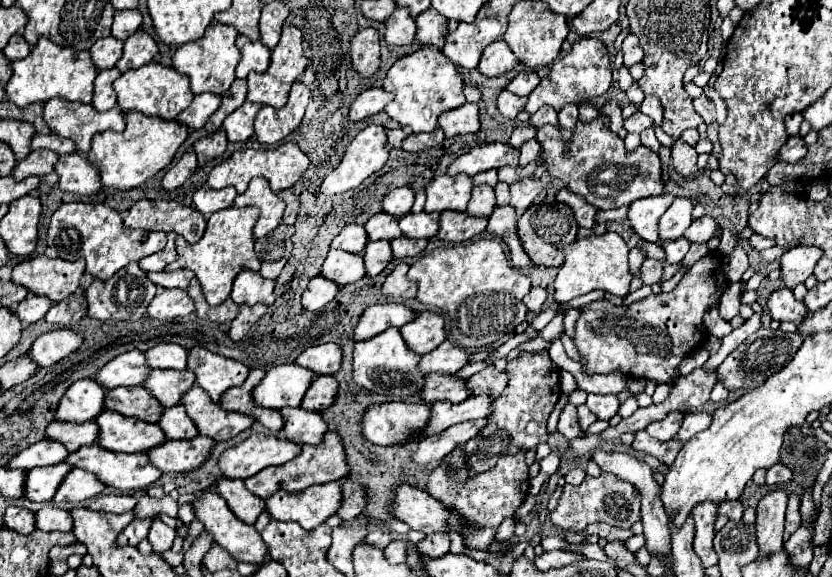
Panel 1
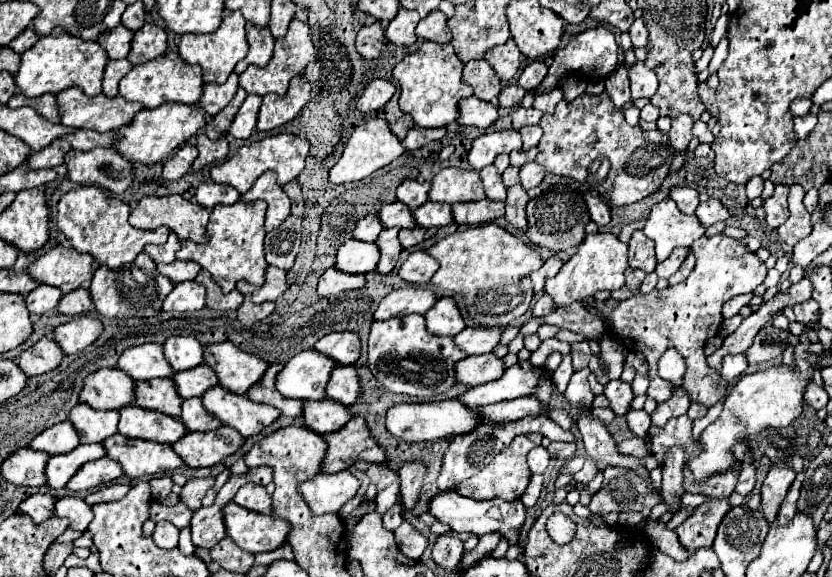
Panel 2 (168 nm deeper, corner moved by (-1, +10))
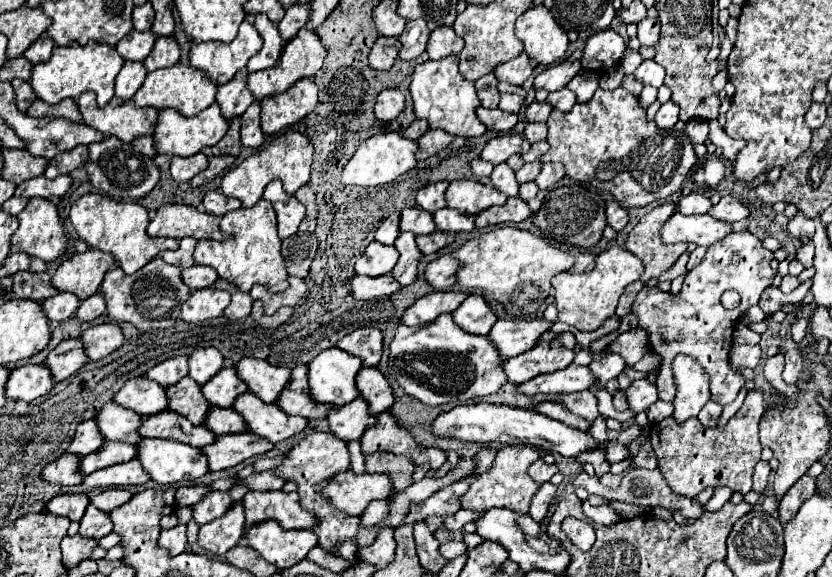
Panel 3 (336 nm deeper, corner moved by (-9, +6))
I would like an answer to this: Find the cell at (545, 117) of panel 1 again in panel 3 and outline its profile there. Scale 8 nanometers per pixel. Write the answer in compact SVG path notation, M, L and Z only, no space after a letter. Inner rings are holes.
M562 87L558 91L552 91L548 95L548 103L554 107L554 109L560 109L560 111L570 111L576 103L576 95L568 89L568 87Z

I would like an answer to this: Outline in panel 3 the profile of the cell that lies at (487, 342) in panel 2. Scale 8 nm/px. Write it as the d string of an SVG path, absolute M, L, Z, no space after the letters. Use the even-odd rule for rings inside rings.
M500 319L492 331L490 337L494 341L494 345L498 347L500 355L510 359L516 357L528 349L532 349L538 339L542 337L542 333L550 331L554 321L546 321L546 319L532 319L532 321L506 321Z

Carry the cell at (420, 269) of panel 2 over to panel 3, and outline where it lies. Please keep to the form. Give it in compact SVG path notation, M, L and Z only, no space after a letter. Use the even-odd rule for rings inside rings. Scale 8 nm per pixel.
M442 255L440 259L428 263L426 267L426 281L440 291L450 289L456 285L456 273L460 269L460 261L456 261L452 255Z

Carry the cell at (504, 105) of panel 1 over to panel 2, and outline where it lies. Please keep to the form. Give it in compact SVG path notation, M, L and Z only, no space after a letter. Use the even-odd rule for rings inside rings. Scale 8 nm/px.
M508 85L506 89L502 89L498 103L500 103L500 107L516 107L516 105L520 105L524 95L526 95L526 91L522 87Z

